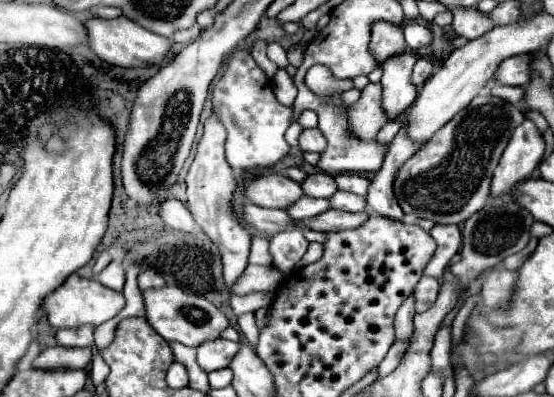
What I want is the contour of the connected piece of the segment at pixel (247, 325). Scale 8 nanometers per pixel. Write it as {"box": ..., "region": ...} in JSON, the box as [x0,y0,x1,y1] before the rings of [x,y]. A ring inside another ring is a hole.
{"box":[238,313,258,347],"region":[[[246,313],[246,315],[240,315],[238,317],[238,325],[240,325],[240,331],[244,333],[244,337],[248,339],[248,343],[254,347],[258,343],[258,325],[254,321],[254,313]]]}

